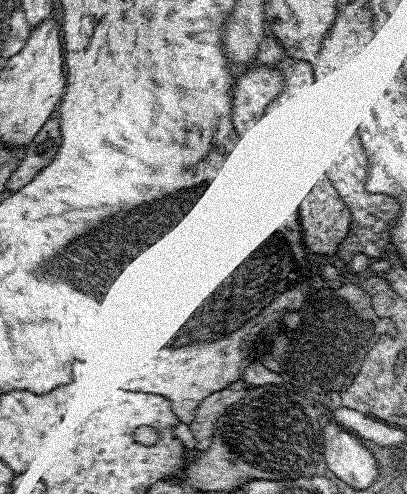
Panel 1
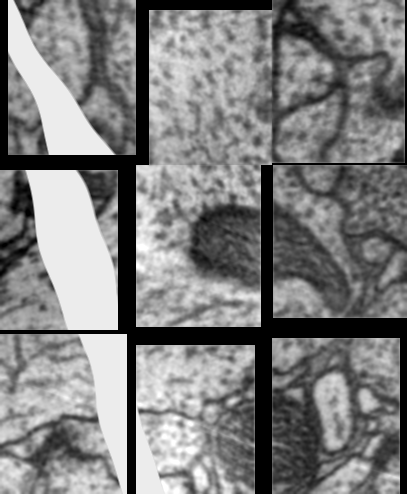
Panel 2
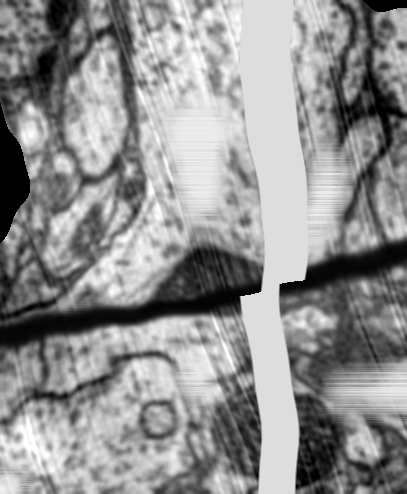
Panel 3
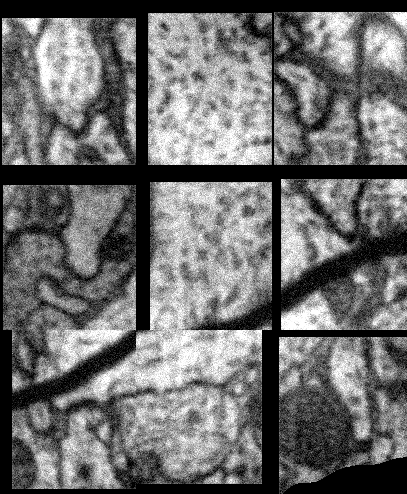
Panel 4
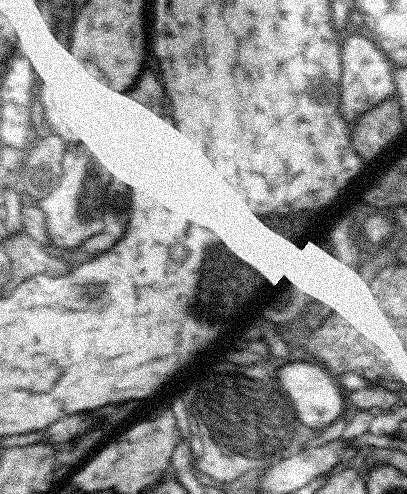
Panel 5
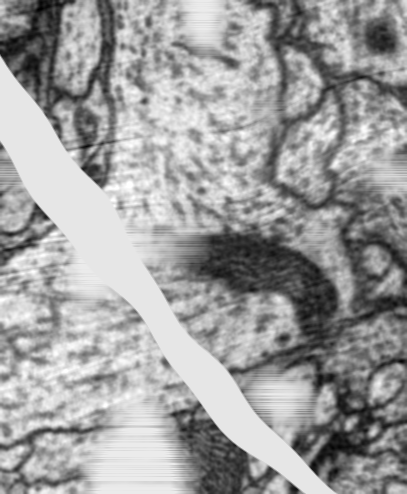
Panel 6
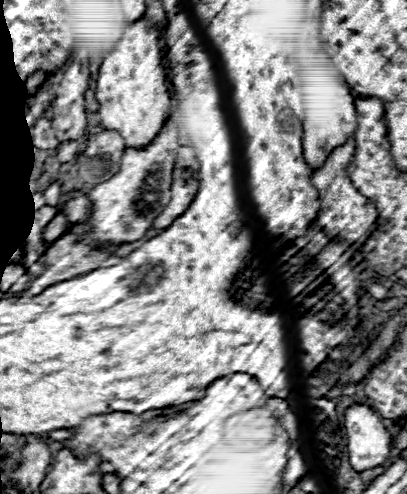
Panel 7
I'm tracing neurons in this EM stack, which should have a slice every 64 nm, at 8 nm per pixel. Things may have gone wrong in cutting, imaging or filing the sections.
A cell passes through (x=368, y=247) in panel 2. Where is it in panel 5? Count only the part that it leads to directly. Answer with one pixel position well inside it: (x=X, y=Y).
(x=379, y=229)

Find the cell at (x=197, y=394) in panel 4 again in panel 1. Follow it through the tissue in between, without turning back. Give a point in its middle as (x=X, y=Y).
(x=146, y=436)

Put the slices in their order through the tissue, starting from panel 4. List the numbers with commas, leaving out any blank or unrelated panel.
4, 6, 2, 5, 7, 3, 1

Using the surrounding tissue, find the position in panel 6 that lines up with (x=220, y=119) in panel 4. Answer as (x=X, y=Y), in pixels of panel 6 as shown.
(x=189, y=96)

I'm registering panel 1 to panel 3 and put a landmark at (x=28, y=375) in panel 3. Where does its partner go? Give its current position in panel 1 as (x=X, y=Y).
(x=5, y=372)

